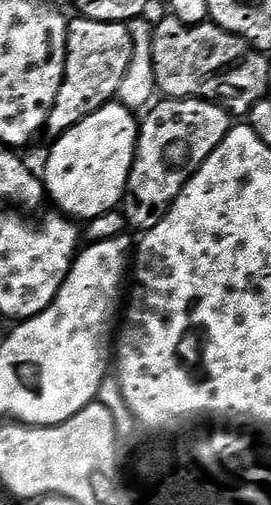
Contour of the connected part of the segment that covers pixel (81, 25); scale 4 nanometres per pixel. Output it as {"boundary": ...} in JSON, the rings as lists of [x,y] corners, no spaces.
{"boundary":[[[83,18],[68,20],[68,45],[66,46],[66,66],[62,86],[58,90],[56,105],[48,115],[46,132],[55,138],[70,130],[82,118],[94,114],[102,106],[117,99],[122,78],[132,57],[132,39],[127,24],[118,22],[94,22]]]}

